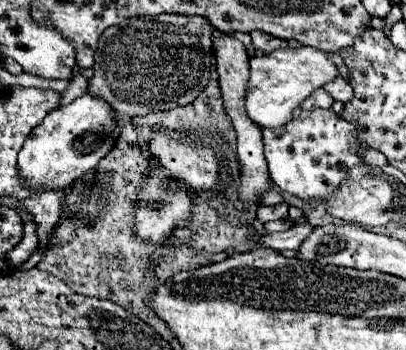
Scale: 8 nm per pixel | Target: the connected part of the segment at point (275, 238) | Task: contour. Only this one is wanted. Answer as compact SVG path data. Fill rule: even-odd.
M298 224L294 228L290 228L288 232L276 232L276 234L266 234L262 236L262 246L272 248L272 250L298 250L302 240L306 240L306 236L314 230L316 226L312 224Z

